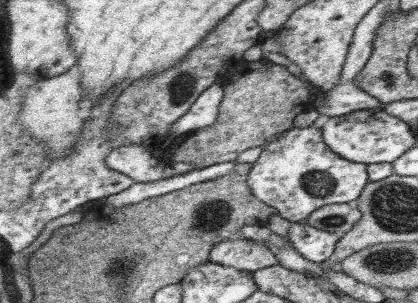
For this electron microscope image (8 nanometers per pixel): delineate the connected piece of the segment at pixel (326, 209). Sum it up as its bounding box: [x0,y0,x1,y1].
[307,203,363,237]

